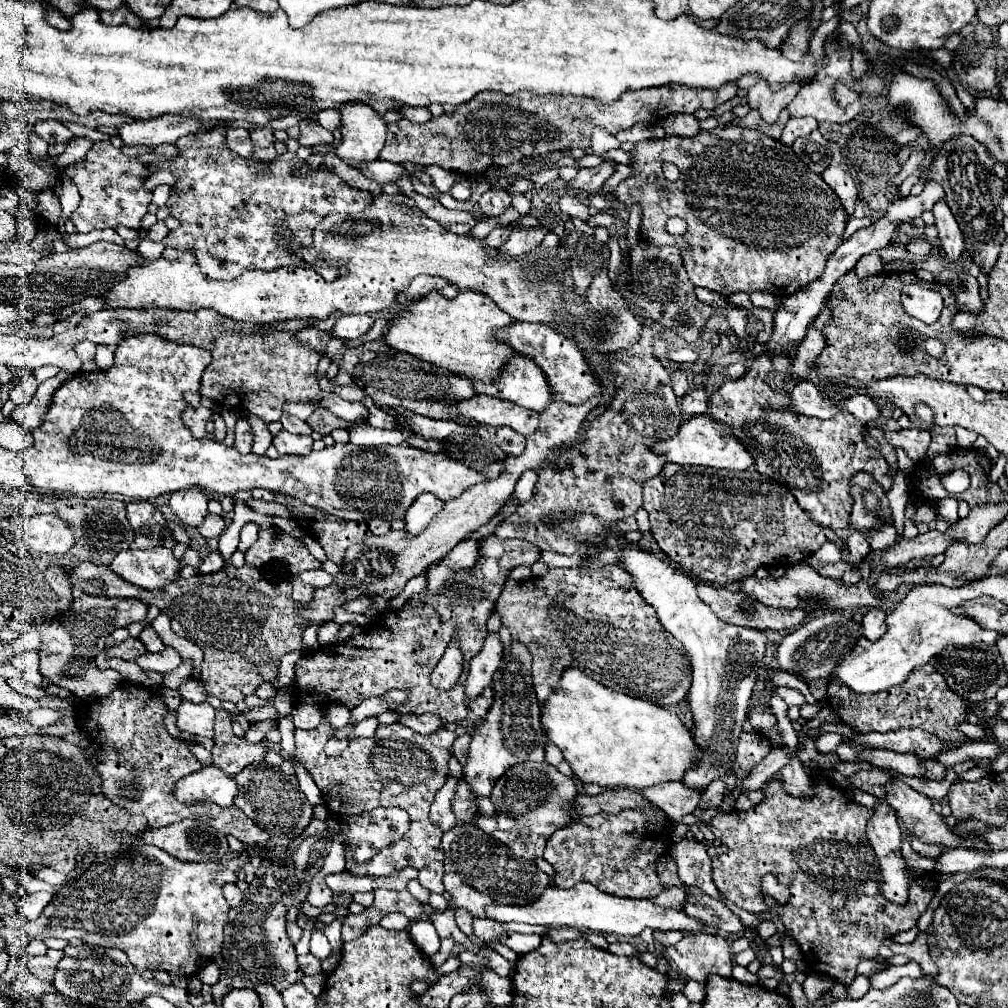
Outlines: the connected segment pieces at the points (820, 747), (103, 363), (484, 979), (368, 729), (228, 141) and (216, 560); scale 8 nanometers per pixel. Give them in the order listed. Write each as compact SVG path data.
M825 732L825 734L819 736L819 740L815 740L815 748L817 748L817 752L821 752L821 754L831 754L831 752L835 752L835 748L837 748L841 742L843 742L843 736L833 734L833 732Z
M97 346L97 352L95 352L95 364L97 368L111 368L113 364L113 346Z
M483 968L481 974L479 974L479 982L481 982L481 992L489 994L491 1004L495 1004L495 1006L507 1006L513 1000L511 980L509 978L501 978L493 970Z
M375 716L369 717L362 720L359 724L354 727L352 734L349 736L350 739L356 737L371 738L374 736L377 729L377 722L375 722Z
M227 128L225 134L225 148L233 150L235 154L249 158L249 154L254 151L254 146L251 146L249 134L245 132L245 128Z
M213 550L213 552L209 552L205 558L203 558L203 562L199 564L199 572L201 574L209 574L209 572L215 572L215 570L221 570L225 566L225 560L223 560L223 556L221 556L221 552L219 550Z

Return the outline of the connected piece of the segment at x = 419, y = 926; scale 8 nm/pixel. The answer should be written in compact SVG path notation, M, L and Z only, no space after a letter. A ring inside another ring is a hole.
M429 920L413 922L413 926L409 926L409 934L425 954L435 954L439 950L439 934Z

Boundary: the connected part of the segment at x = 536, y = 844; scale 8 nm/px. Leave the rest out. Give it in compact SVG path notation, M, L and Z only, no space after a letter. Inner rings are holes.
M547 762L515 764L493 786L491 802L495 806L495 818L477 818L477 826L485 834L507 844L511 852L533 862L535 856L543 854L547 838L571 820L567 810L575 806L573 804L575 796L577 796L577 788L573 780L557 772L551 764ZM523 828L529 828L529 836L525 840L521 838Z

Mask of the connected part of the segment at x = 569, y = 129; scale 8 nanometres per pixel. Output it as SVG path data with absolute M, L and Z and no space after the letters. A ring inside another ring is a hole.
M725 84L719 90L713 88L689 88L689 86L663 86L663 88L645 88L635 92L625 92L623 98L619 98L615 104L605 106L591 98L579 98L579 96L535 96L533 92L519 92L515 96L503 96L501 92L479 92L479 96L473 96L467 104L457 106L451 114L441 114L439 118L431 118L425 124L413 124L405 118L387 124L387 142L381 150L379 158L389 162L415 162L421 166L437 164L441 168L447 168L449 172L459 172L469 178L477 174L485 174L493 166L509 166L513 162L519 162L523 156L537 156L547 152L557 152L565 148L589 148L589 136L595 126L605 128L611 134L617 134L621 130L629 130L637 122L653 124L655 120L661 120L669 114L693 114L697 108L717 108L723 102L731 100L737 94L737 84Z

